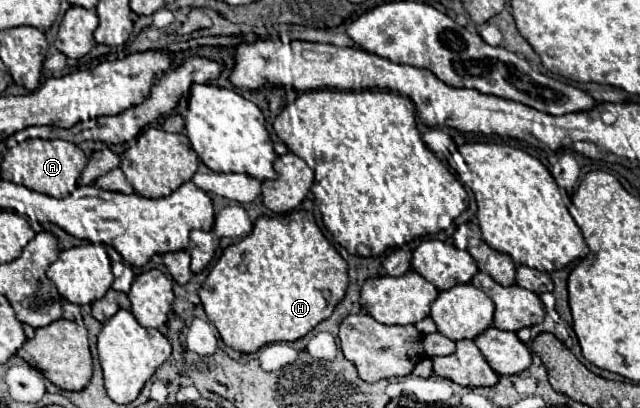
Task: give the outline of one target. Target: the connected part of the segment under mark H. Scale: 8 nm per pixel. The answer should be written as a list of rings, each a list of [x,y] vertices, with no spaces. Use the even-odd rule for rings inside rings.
[[[293,210],[275,218],[257,218],[249,236],[223,250],[221,258],[203,282],[199,298],[207,318],[219,330],[225,346],[243,354],[251,354],[265,344],[293,342],[309,334],[319,322],[333,314],[335,306],[345,296],[347,284],[347,262],[323,236],[315,224],[315,216],[307,210]]]

